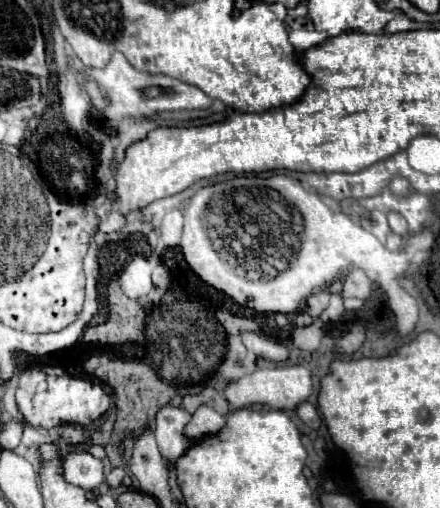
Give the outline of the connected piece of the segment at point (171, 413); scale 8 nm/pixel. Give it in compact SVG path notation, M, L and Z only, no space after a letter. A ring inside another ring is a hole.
M165 406L159 410L157 414L157 422L155 422L155 438L163 456L163 462L175 464L185 452L187 448L191 448L195 444L195 440L185 436L185 426L189 424L191 414L185 408L177 408L177 406Z

